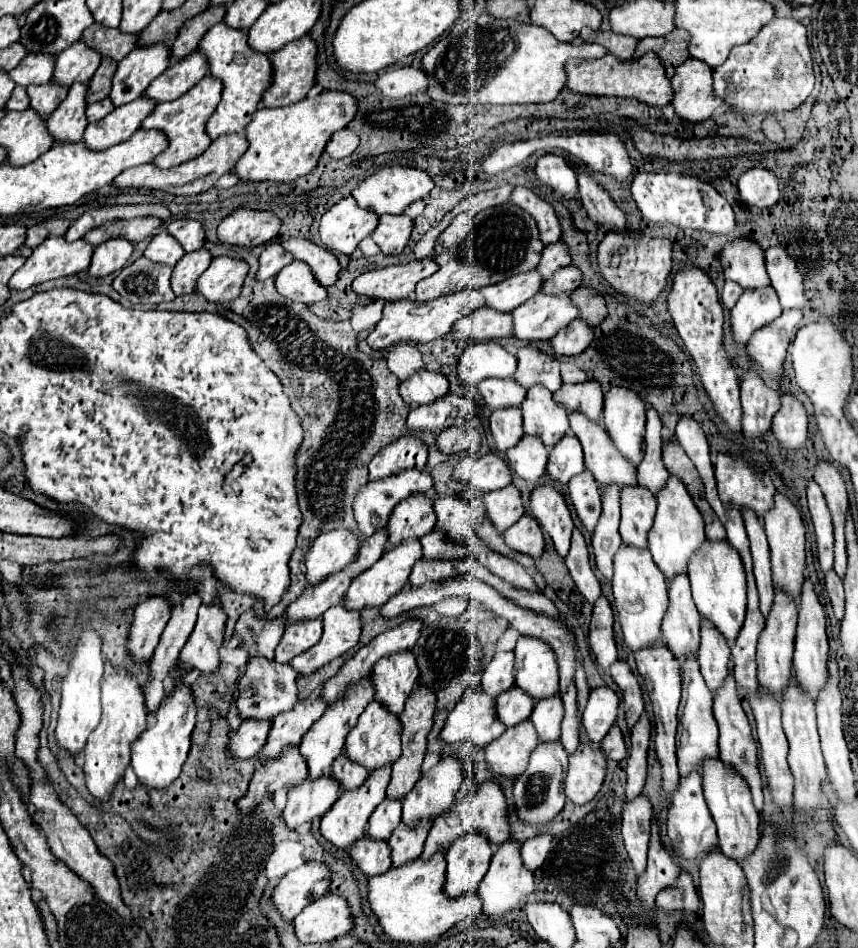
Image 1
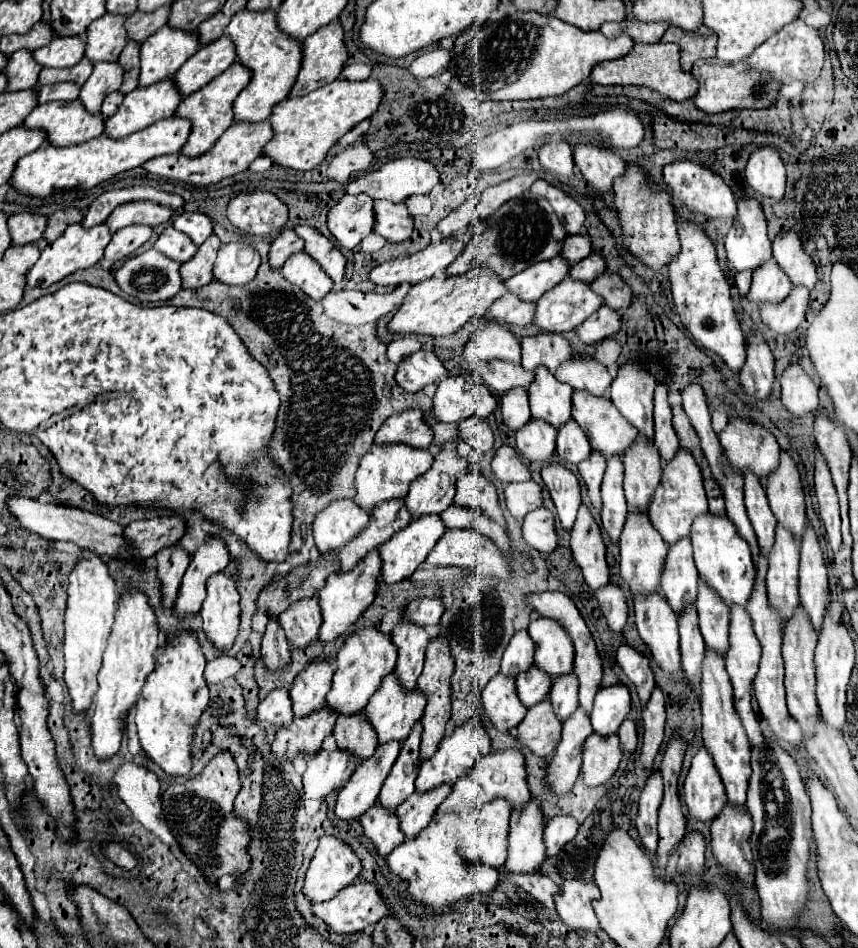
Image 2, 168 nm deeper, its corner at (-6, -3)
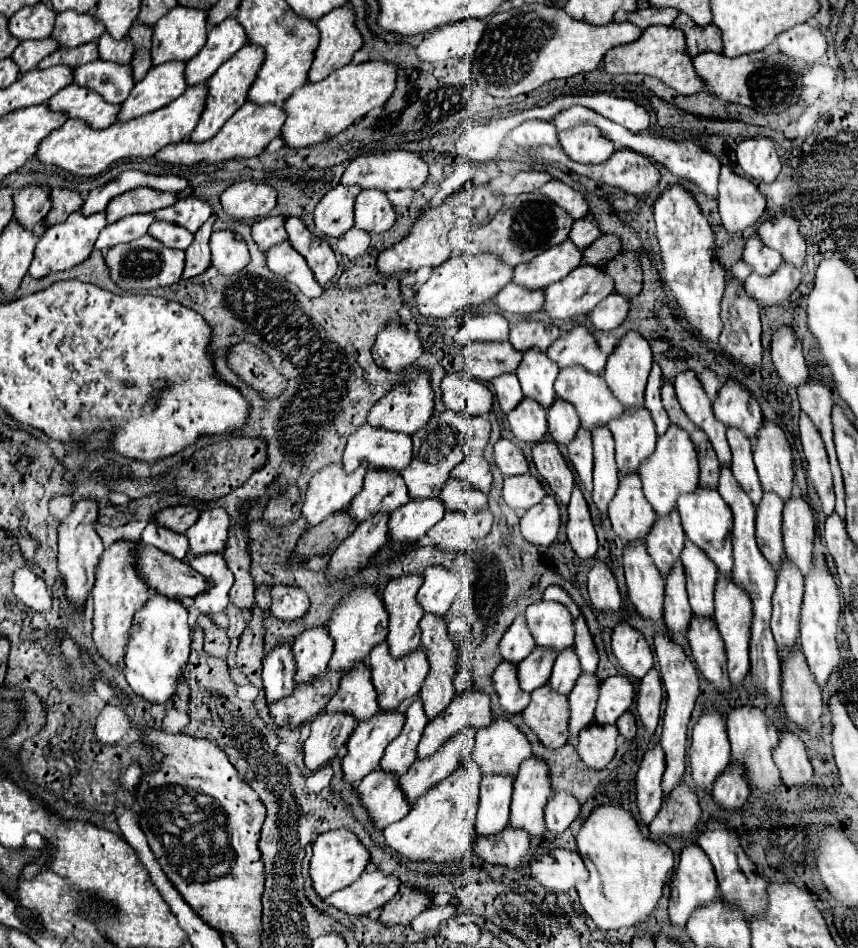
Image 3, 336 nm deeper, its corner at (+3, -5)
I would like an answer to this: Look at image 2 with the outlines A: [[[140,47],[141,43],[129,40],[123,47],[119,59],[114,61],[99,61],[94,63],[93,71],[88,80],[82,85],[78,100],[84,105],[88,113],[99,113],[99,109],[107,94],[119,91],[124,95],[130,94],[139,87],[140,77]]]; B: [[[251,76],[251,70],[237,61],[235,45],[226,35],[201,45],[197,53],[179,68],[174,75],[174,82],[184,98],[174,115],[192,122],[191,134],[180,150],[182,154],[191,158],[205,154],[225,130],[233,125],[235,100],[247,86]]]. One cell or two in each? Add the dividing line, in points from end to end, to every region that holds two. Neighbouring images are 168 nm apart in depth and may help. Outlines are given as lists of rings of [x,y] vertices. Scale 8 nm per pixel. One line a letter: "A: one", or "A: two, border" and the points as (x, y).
A: two, border (118, 59), (118, 63), (123, 70), (123, 77), (118, 90)
B: two, border (236, 61), (195, 91), (183, 96)

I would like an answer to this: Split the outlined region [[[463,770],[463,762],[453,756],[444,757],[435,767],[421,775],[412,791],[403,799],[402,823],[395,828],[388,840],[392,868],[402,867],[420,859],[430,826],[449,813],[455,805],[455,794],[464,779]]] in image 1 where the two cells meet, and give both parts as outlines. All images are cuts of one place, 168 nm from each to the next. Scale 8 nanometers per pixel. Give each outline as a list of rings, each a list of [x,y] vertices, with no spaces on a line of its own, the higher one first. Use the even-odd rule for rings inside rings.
[[[447,756],[428,772],[424,772],[402,801],[402,822],[409,828],[415,828],[421,822],[429,822],[432,825],[441,816],[449,813],[455,805],[455,794],[464,779],[463,770],[463,762],[453,756]]]
[[[402,822],[395,828],[388,840],[392,868],[420,859],[430,826],[429,822],[421,822],[415,828],[409,828]]]

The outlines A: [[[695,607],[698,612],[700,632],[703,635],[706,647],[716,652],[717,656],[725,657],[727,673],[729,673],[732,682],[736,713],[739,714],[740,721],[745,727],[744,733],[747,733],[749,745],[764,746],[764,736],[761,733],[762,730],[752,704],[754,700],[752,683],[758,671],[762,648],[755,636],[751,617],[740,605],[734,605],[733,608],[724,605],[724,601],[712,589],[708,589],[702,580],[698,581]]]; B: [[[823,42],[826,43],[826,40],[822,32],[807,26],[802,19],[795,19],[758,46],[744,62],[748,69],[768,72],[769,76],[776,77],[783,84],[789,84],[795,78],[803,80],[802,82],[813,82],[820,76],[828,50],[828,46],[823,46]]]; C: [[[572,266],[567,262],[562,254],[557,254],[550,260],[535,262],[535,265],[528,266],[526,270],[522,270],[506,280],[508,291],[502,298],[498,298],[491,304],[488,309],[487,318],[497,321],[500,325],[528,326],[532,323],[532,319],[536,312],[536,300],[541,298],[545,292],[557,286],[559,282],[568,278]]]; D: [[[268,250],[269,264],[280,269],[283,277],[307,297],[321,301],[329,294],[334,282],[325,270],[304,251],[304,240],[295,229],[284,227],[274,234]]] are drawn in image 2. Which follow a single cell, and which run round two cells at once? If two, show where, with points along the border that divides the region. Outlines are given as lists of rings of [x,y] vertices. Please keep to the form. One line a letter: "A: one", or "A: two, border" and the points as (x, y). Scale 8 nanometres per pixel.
A: two, border (730, 608), (727, 635), (728, 648), (725, 657)
B: one
C: two, border (508, 291), (516, 293), (523, 300), (535, 302)
D: two, border (303, 251), (293, 253), (280, 268)

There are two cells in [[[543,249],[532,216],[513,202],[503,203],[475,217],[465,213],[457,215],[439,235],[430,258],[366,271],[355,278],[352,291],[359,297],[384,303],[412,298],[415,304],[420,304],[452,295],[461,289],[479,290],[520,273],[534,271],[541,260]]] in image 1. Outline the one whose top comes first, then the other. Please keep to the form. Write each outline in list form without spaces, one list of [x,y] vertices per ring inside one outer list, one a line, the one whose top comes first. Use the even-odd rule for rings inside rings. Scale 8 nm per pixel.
[[[513,202],[487,209],[475,217],[465,213],[457,215],[435,242],[431,258],[438,264],[437,272],[417,283],[412,301],[420,304],[452,295],[461,289],[479,290],[520,273],[534,271],[541,260],[543,249],[532,216]]]
[[[433,258],[409,260],[402,264],[366,271],[355,278],[352,288],[355,295],[369,300],[391,303],[413,298],[417,283],[438,270]]]

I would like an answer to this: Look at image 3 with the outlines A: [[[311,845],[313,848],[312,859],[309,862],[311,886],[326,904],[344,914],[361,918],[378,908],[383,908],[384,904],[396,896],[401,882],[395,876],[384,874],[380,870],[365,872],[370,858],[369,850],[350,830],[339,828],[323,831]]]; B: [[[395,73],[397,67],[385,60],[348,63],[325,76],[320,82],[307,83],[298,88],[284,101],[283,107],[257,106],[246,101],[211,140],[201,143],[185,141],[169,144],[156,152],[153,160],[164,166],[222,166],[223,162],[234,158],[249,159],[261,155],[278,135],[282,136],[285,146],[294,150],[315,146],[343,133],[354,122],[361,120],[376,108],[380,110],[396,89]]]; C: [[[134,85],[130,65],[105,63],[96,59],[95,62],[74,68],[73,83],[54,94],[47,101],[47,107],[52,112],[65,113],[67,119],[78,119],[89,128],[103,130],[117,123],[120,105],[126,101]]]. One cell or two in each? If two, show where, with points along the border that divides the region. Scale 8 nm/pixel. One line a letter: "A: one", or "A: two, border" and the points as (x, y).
A: two, border (364, 872), (352, 883), (333, 891), (323, 898)
B: two, border (283, 107), (284, 119), (279, 134)
C: two, border (73, 83), (78, 86), (87, 87), (108, 103), (119, 105)

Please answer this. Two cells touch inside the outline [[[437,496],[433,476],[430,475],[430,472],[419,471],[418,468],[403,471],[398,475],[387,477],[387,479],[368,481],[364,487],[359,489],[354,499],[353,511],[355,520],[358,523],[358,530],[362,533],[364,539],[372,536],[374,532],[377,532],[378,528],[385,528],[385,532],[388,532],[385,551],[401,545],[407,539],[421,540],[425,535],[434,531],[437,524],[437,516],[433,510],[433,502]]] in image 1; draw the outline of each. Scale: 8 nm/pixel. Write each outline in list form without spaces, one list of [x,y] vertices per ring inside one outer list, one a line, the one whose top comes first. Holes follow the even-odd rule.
[[[416,468],[387,477],[387,479],[368,481],[364,487],[359,489],[353,505],[355,520],[358,523],[359,532],[362,533],[362,538],[372,536],[374,532],[377,532],[378,528],[386,528],[393,508],[397,507],[398,503],[408,499],[410,495],[415,494],[426,495],[433,500],[437,498],[435,482],[430,472],[419,471]]]
[[[422,494],[410,495],[393,508],[385,532],[388,532],[385,551],[401,545],[407,539],[421,540],[434,531],[437,516],[433,510],[433,499]]]

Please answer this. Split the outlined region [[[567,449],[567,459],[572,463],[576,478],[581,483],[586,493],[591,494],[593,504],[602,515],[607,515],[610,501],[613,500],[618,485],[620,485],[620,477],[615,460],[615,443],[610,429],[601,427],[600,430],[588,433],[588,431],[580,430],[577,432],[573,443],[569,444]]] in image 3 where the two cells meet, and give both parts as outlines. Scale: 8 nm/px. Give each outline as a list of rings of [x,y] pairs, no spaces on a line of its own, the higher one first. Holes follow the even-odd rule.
[[[580,430],[577,432],[573,443],[567,447],[567,459],[572,463],[576,478],[581,483],[586,493],[593,491],[593,443],[591,433]]]
[[[601,427],[593,431],[593,504],[602,515],[607,515],[610,501],[613,500],[620,477],[615,460],[615,443],[610,429]]]

